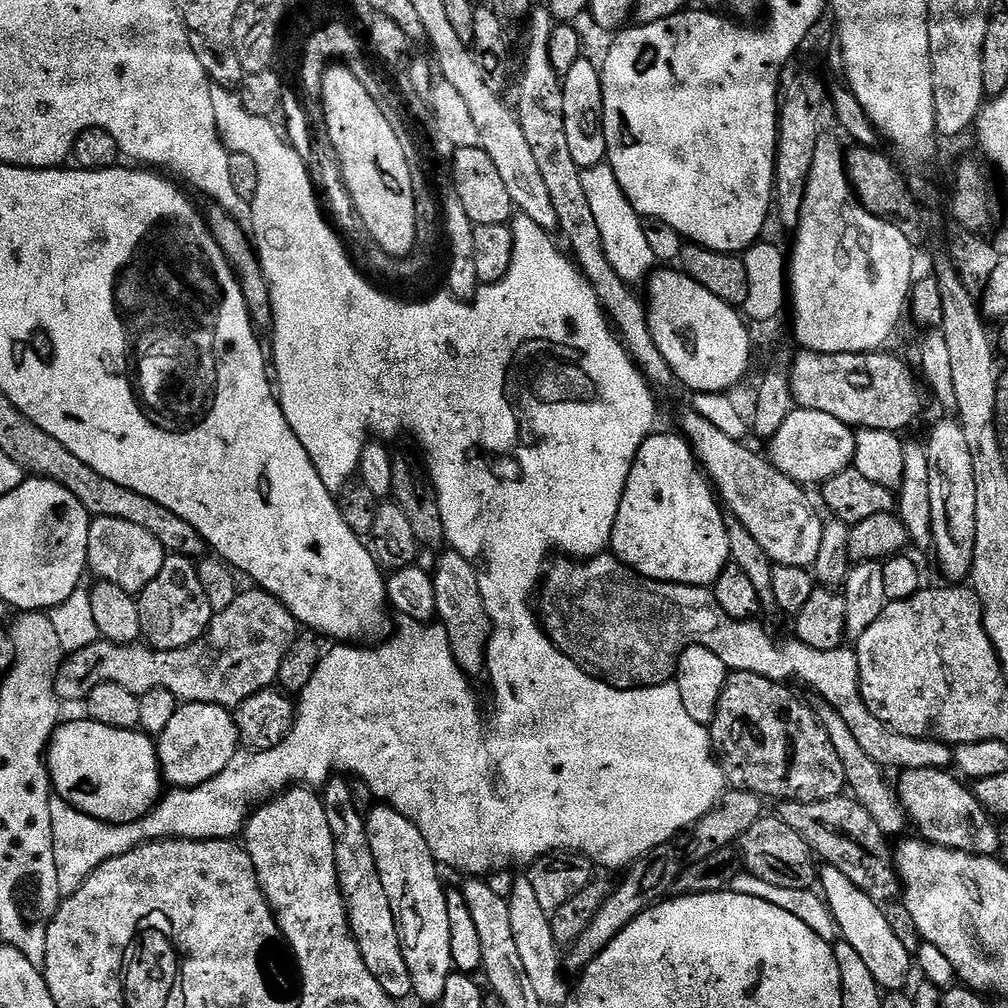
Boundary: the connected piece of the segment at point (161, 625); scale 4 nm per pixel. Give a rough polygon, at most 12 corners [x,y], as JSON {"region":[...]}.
{"region":[[169,555],[139,593],[140,635],[190,646],[214,615],[196,564]]}

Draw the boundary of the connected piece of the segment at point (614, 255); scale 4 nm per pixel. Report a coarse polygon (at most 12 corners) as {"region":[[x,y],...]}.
{"region":[[608,163],[586,183],[602,242],[626,282],[657,267],[645,221]]}

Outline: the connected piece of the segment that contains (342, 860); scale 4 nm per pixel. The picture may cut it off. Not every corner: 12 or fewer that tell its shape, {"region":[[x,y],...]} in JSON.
{"region":[[340,774],[322,788],[340,893],[366,970],[413,995],[365,817]]}

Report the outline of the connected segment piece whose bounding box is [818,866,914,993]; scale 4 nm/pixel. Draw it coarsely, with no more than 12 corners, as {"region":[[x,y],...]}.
{"region":[[837,868],[818,888],[839,935],[885,993],[914,956],[883,907]]}

